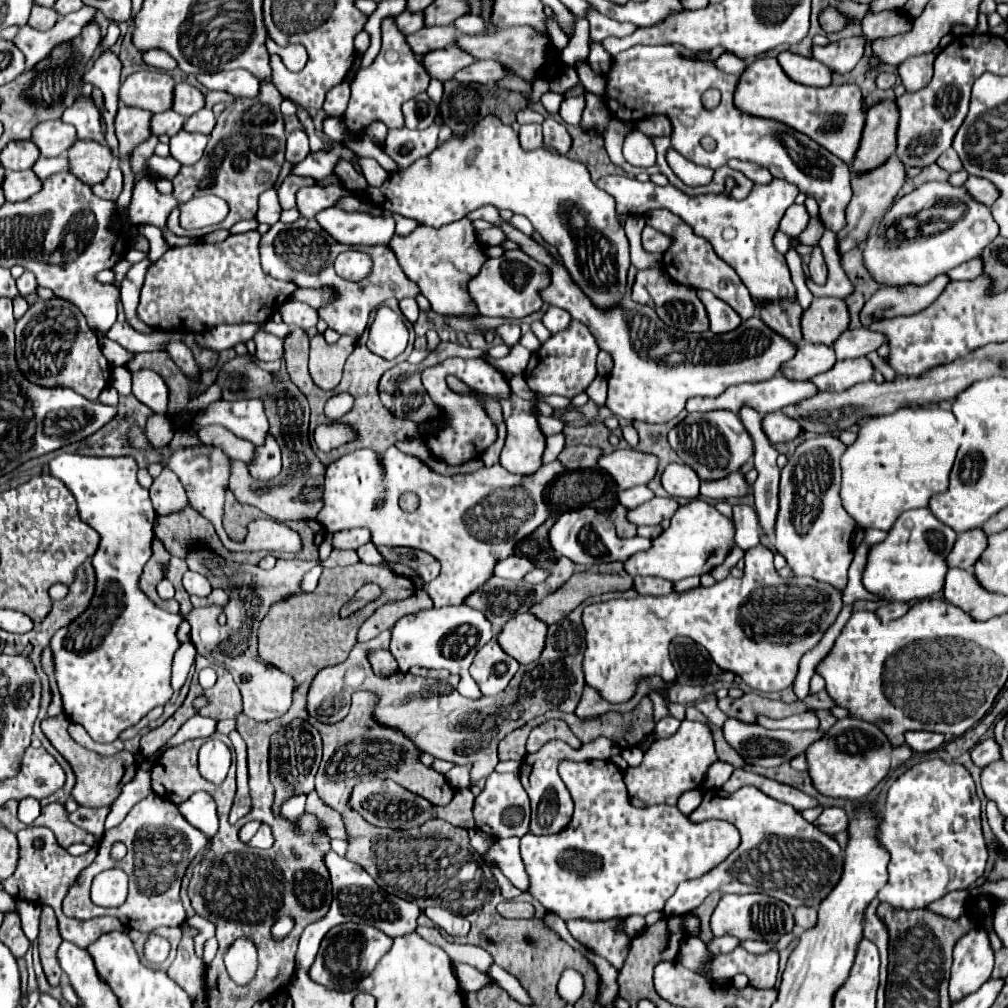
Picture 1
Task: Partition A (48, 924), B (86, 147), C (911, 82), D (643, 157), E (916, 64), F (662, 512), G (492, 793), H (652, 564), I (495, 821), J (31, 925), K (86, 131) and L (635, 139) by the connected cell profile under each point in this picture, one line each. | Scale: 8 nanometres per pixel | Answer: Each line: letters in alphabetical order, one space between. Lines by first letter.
A
B
C E
D L
F
G I
H
J
K

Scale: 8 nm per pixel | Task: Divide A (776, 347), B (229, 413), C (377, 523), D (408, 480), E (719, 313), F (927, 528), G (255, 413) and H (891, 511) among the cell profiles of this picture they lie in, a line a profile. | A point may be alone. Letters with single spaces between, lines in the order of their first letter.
A
B G
C D
E
F
H

